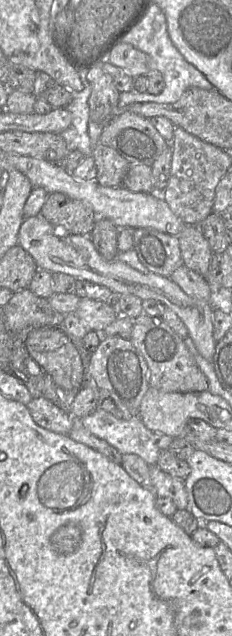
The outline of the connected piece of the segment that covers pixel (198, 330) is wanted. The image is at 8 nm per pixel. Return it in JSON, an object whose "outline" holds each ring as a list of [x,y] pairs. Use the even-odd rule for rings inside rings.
{"outline":[[[41,215],[25,218],[18,233],[18,245],[27,251],[38,268],[53,273],[65,273],[75,279],[84,279],[109,288],[115,295],[132,294],[142,300],[153,299],[170,308],[181,319],[188,330],[198,352],[212,361],[216,341],[213,338],[213,310],[211,302],[187,295],[170,277],[152,272],[141,273],[118,258],[104,259],[96,250],[91,238],[86,235],[68,233]]]}

